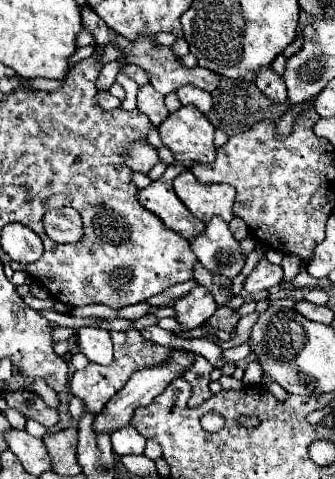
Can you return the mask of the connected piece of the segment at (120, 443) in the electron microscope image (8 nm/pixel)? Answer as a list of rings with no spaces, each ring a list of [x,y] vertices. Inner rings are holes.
[[[131,425],[113,431],[111,443],[113,443],[113,451],[117,455],[141,455],[145,449],[143,435],[139,435],[137,429]]]

